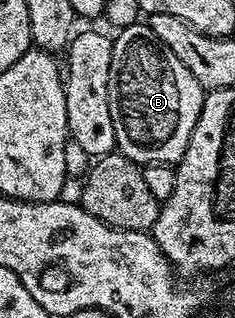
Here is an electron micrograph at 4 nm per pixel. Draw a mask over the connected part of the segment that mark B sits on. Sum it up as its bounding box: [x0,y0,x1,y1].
[110,22,205,166]

